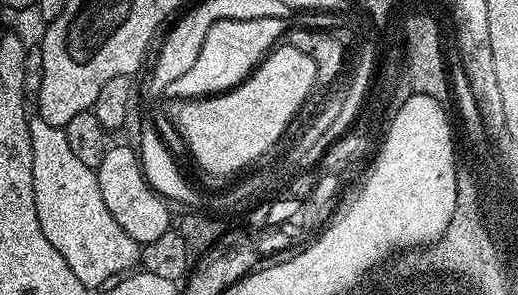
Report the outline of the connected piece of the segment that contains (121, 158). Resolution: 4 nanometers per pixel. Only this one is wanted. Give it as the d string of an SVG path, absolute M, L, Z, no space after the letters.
M123 144L108 147L105 158L101 158L101 166L95 169L95 177L101 186L101 198L105 198L105 206L109 206L109 214L117 218L121 230L140 246L157 242L157 238L171 227L173 217L167 209L168 201L151 188L134 147L126 148Z

